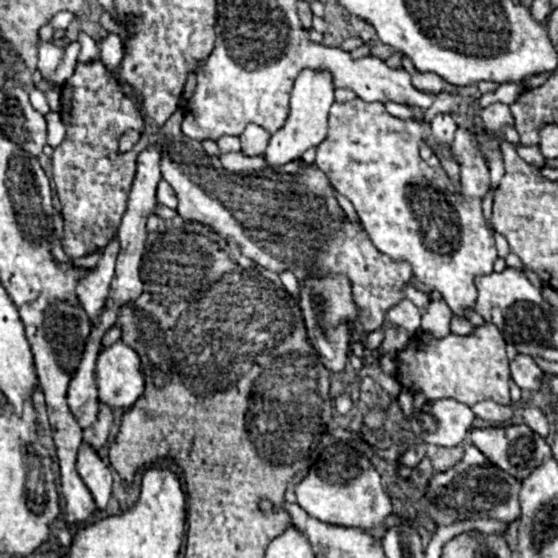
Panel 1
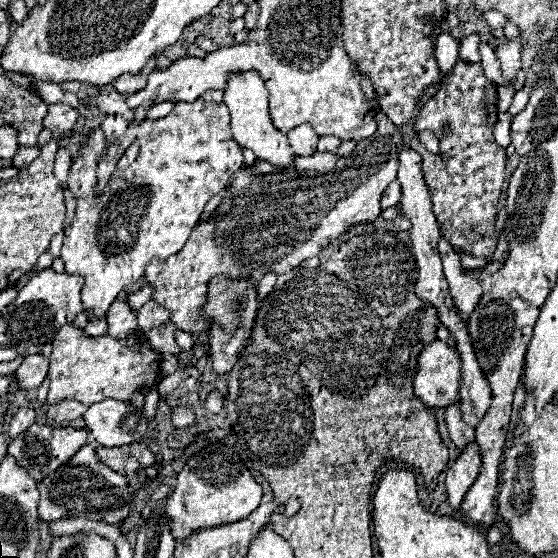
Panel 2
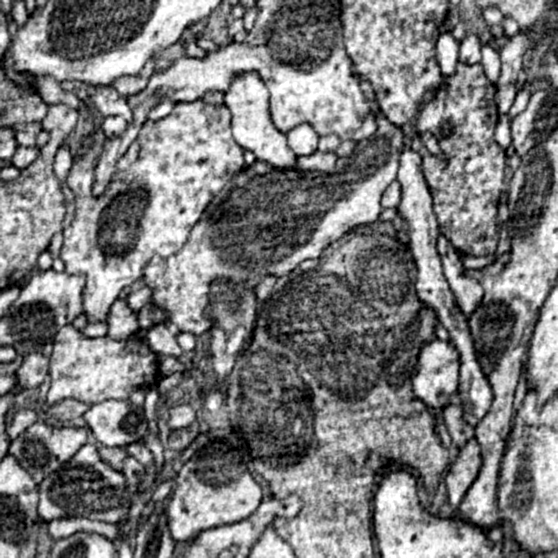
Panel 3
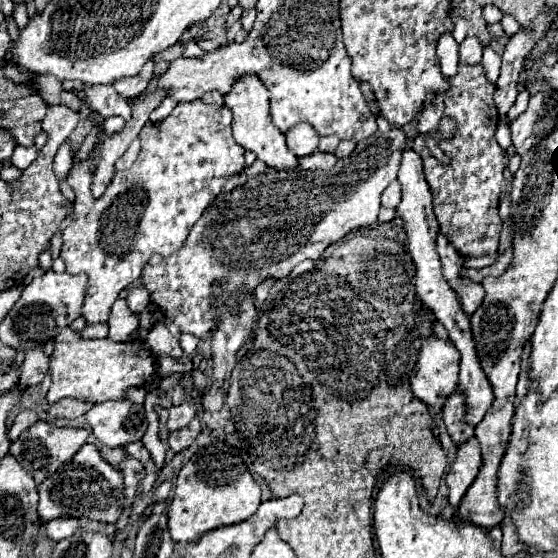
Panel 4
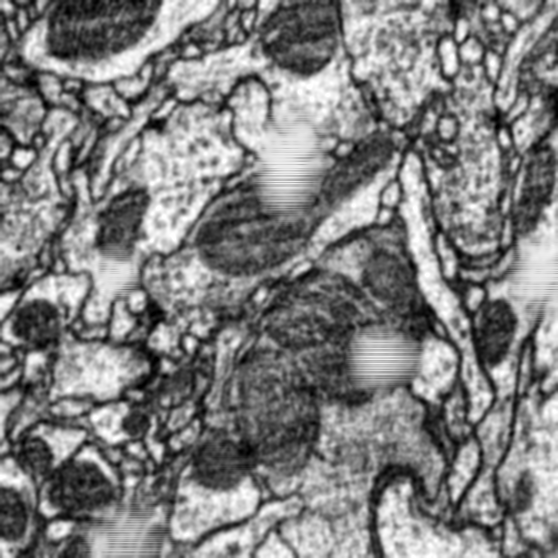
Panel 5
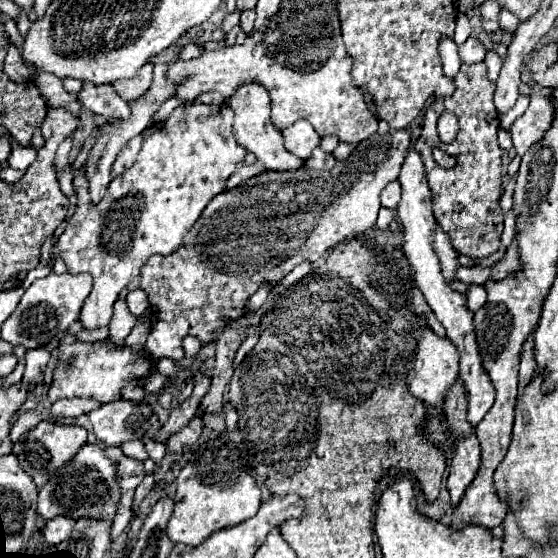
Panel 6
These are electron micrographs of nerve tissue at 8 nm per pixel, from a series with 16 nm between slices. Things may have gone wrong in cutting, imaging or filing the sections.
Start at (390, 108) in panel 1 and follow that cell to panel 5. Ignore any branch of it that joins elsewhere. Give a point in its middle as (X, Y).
(163, 113)

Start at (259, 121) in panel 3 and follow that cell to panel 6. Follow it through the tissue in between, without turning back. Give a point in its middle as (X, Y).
(253, 129)

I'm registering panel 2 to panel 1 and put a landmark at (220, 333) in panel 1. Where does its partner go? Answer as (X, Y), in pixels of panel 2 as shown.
(337, 333)

